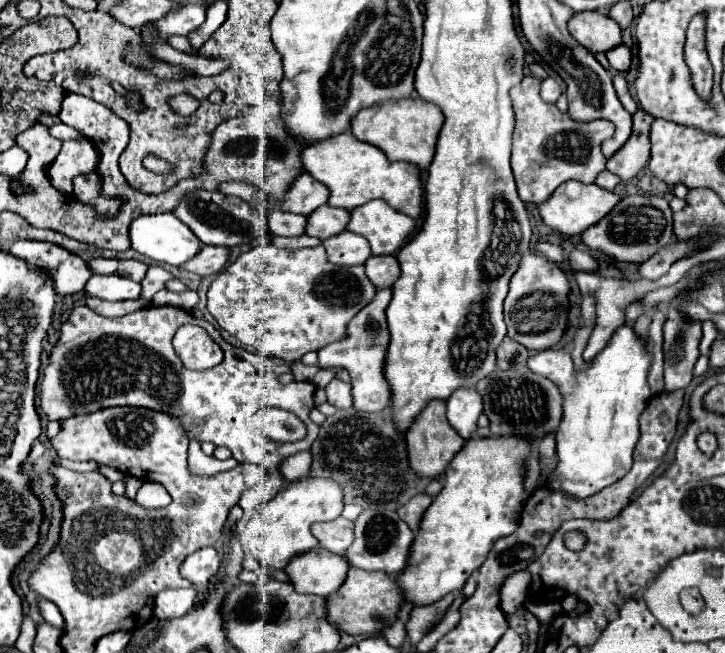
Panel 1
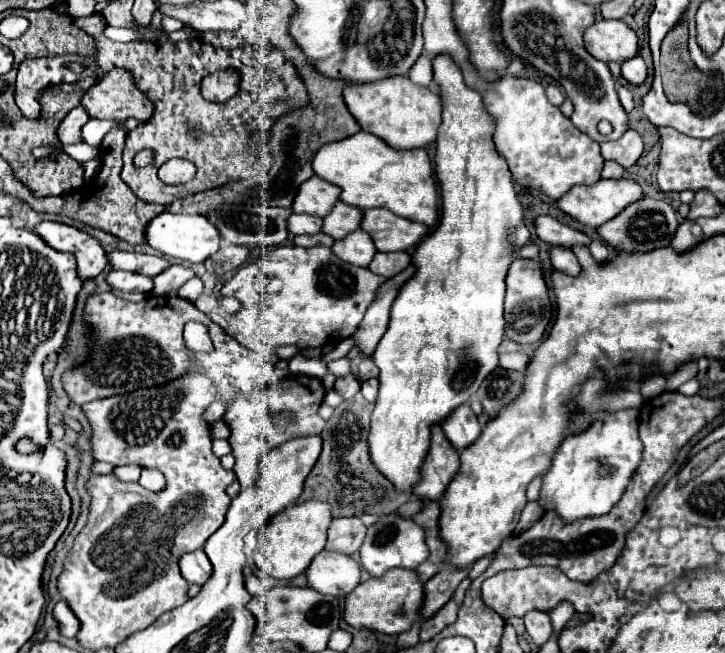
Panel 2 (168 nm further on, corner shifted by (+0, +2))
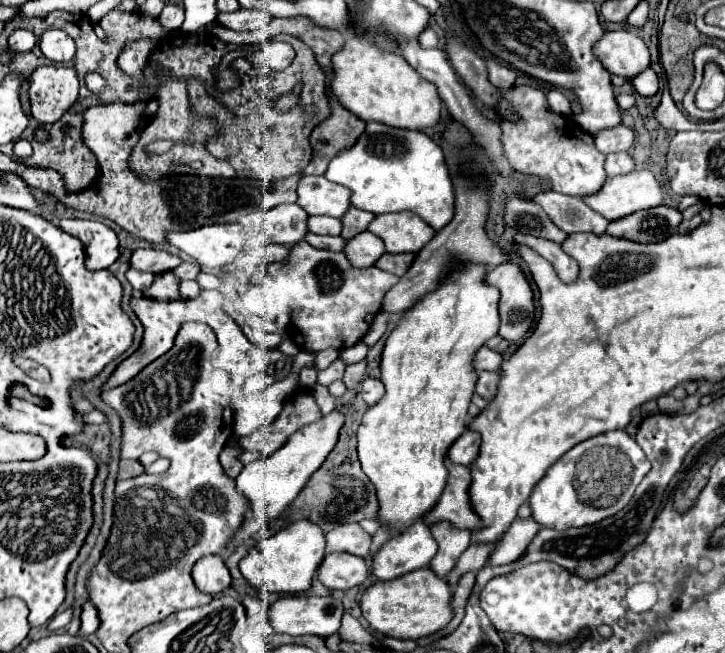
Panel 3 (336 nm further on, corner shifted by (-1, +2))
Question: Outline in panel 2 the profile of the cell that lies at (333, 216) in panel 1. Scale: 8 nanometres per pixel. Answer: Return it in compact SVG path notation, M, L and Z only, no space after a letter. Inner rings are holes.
M338 201L322 221L324 221L322 231L326 235L330 235L332 239L342 239L342 237L346 237L348 233L352 233L360 227L362 209L350 207L350 205Z

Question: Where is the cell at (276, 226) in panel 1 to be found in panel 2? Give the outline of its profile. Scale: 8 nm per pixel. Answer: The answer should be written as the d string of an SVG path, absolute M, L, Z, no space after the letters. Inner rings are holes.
M292 213L286 221L288 231L292 235L304 235L304 233L320 233L322 229L322 219L314 217L314 215L300 215L300 213Z

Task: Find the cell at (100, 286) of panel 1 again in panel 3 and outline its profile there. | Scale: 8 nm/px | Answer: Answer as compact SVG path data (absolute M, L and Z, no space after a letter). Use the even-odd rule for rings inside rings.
M129 269L129 271L127 271L127 279L129 279L129 283L133 285L133 289L137 289L137 291L145 291L145 289L151 287L155 275L153 275L153 273L147 273L147 271Z

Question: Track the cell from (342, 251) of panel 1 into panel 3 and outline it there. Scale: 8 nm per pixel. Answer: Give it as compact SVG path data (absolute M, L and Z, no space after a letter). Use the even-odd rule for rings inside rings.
M371 231L355 235L353 239L349 239L345 247L345 255L347 259L351 259L353 267L371 267L383 253L385 253L385 243Z

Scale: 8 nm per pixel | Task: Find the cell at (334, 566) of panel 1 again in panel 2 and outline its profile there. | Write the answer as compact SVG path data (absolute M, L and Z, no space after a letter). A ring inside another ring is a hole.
M324 549L306 569L306 579L314 591L344 597L360 583L360 565L344 553Z

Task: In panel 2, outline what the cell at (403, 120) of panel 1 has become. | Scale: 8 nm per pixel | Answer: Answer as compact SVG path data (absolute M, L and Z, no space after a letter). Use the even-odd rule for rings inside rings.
M408 77L386 79L382 83L370 83L366 87L344 87L344 101L366 133L380 137L396 151L424 149L436 141L436 133L442 123L440 97L428 87L410 83Z

